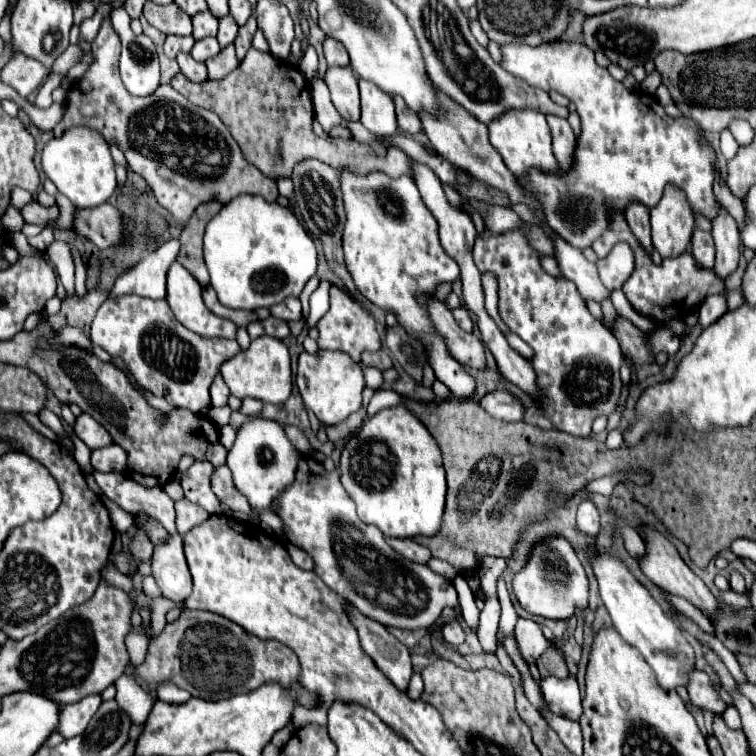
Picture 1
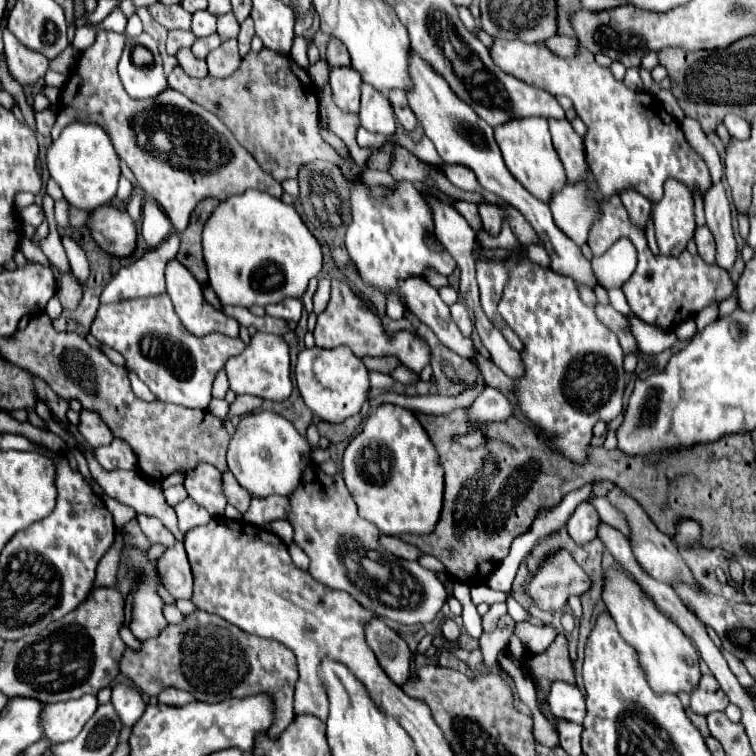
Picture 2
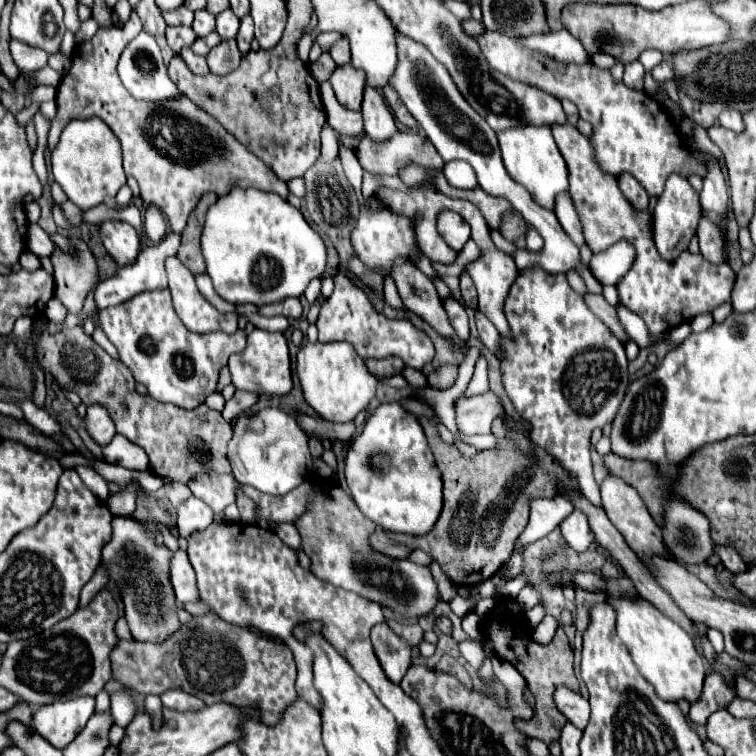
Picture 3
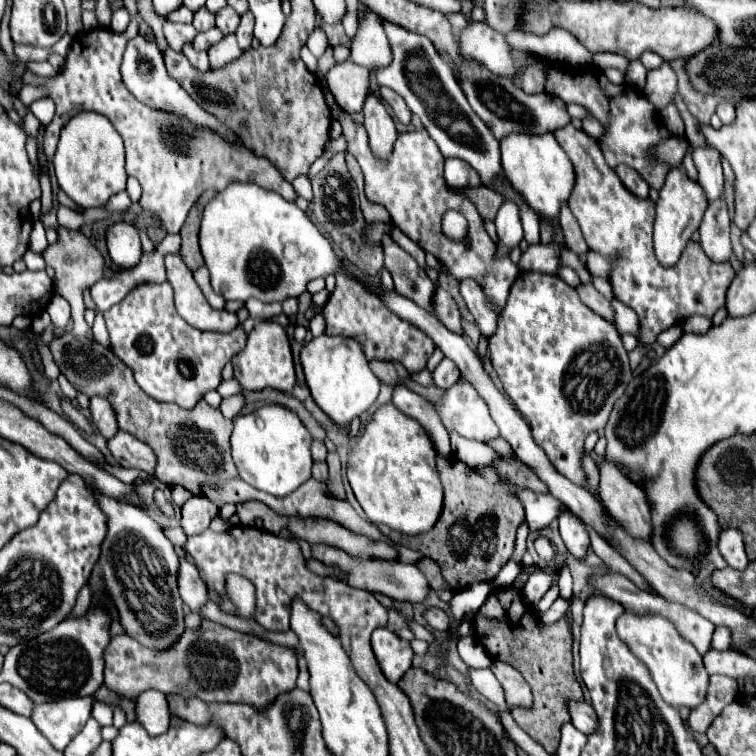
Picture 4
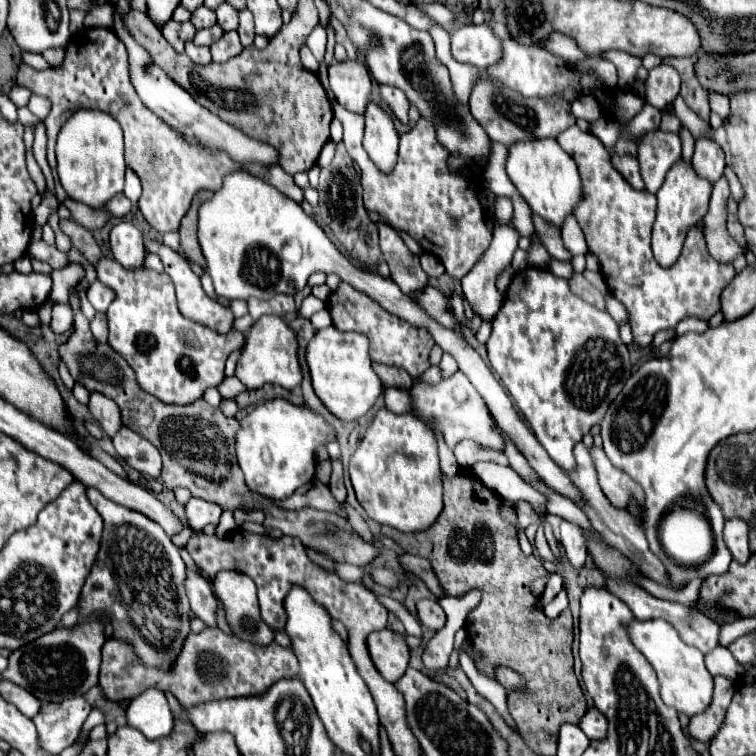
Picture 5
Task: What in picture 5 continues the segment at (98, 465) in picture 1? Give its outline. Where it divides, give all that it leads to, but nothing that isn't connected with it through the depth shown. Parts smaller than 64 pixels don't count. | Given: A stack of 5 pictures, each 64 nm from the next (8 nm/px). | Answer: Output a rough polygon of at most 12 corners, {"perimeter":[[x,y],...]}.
{"perimeter":[[122,426],[112,436],[118,456],[144,478],[158,478],[160,452]]}

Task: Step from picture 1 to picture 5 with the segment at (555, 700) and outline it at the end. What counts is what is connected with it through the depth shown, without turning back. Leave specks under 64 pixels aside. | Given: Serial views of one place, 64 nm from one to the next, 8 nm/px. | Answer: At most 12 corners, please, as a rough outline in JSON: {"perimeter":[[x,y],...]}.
{"perimeter":[[598,708],[584,714],[578,724],[592,740],[602,740],[608,732]]}

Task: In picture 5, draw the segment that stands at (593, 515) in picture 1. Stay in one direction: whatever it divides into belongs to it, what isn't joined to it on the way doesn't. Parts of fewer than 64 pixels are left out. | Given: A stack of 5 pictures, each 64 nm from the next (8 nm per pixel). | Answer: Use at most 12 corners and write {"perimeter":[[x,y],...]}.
{"perimeter":[[570,522],[560,524],[562,546],[570,564],[580,570],[586,562],[586,544]]}

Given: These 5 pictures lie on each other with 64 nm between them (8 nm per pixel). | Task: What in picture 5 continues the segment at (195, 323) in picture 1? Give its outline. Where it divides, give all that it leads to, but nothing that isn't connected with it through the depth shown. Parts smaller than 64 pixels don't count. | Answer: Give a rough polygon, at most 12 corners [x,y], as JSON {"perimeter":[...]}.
{"perimeter":[[145,242],[162,258],[184,316],[230,332],[232,312],[204,292],[176,250]]}

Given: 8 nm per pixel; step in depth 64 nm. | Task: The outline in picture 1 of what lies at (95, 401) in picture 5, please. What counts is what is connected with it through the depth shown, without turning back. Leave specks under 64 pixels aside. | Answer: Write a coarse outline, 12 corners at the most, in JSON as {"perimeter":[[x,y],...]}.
{"perimeter":[[86,412],[74,432],[90,450],[112,444],[102,424]]}

